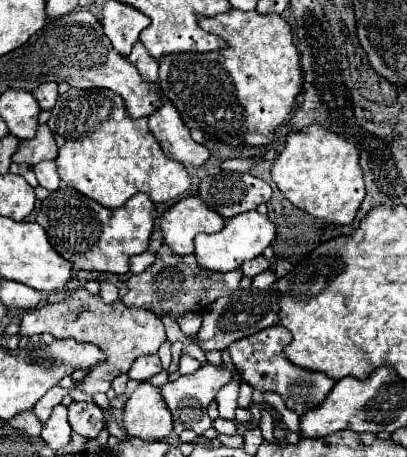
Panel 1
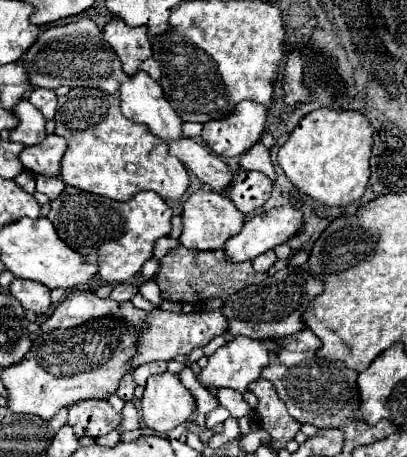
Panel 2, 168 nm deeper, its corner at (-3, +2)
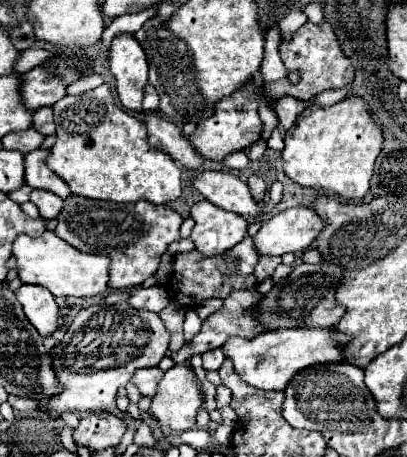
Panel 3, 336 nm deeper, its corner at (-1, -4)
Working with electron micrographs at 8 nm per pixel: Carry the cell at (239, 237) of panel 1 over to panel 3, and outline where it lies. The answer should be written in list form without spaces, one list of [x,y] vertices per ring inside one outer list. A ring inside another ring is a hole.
[[[308,207],[286,209],[268,219],[254,237],[254,245],[262,255],[300,253],[316,245],[326,221]]]

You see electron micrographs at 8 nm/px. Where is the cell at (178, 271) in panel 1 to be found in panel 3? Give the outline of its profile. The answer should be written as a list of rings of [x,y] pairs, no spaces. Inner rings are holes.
[[[246,237],[232,249],[228,249],[222,255],[216,257],[204,257],[200,251],[188,251],[188,253],[178,253],[174,263],[176,263],[176,273],[172,275],[172,285],[170,291],[176,291],[176,301],[182,303],[184,307],[196,307],[198,303],[218,297],[226,299],[230,291],[236,289],[256,289],[256,277],[254,277],[254,267],[260,259],[260,253],[254,247],[254,241]]]

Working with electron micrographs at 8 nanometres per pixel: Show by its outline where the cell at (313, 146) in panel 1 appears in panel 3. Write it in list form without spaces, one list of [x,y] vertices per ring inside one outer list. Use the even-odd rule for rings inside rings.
[[[346,97],[330,107],[312,105],[304,109],[298,117],[298,125],[286,131],[284,149],[282,149],[282,165],[284,173],[302,187],[328,189],[342,199],[362,199],[370,189],[370,177],[374,173],[374,161],[382,151],[382,129],[374,123],[368,113],[368,105],[360,97]]]

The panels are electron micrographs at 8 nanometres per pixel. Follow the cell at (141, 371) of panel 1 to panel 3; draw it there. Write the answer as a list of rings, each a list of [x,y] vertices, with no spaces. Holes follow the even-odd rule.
[[[150,367],[150,369],[136,371],[132,381],[138,385],[138,389],[140,389],[142,395],[146,395],[146,397],[154,397],[154,395],[156,395],[158,381],[162,379],[162,375],[164,375],[162,369],[158,369],[158,367]]]

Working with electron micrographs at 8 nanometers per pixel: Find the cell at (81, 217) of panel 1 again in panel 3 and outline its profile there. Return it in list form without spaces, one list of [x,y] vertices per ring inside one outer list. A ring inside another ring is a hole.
[[[72,195],[64,201],[54,233],[84,253],[108,255],[112,259],[110,289],[118,291],[138,287],[158,271],[160,257],[166,253],[168,245],[180,239],[180,225],[182,217],[168,205],[136,201],[112,203],[108,209],[108,203]]]

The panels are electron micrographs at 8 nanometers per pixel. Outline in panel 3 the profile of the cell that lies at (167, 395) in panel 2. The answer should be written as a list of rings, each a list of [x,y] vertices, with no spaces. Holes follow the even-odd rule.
[[[180,363],[164,373],[150,411],[162,425],[174,431],[186,431],[194,429],[200,407],[202,393],[194,383],[194,371],[190,363]]]

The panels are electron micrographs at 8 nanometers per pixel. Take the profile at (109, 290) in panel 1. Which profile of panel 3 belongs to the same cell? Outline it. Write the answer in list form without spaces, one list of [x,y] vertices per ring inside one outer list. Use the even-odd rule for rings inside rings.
[[[136,287],[132,289],[130,299],[128,299],[128,303],[134,309],[150,309],[150,311],[162,311],[168,301],[170,297],[164,287],[150,287],[150,289]]]

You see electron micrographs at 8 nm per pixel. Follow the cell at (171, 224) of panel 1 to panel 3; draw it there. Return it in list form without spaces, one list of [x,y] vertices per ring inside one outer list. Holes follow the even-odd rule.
[[[200,201],[192,207],[196,227],[190,239],[202,255],[220,255],[238,245],[248,233],[248,221],[242,215],[224,211],[210,201]]]

